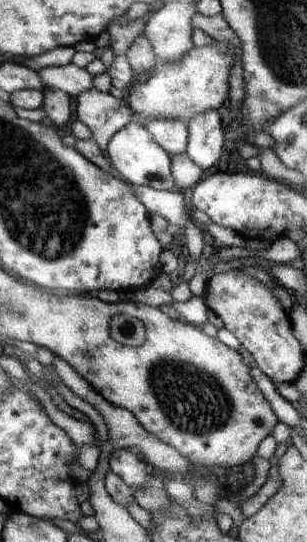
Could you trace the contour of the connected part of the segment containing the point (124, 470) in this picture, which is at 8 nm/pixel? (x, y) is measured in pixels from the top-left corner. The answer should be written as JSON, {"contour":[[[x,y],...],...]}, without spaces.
{"contour":[[[115,449],[108,458],[109,469],[119,476],[121,481],[131,489],[131,492],[142,489],[149,479],[145,464],[136,455],[125,450]]]}

